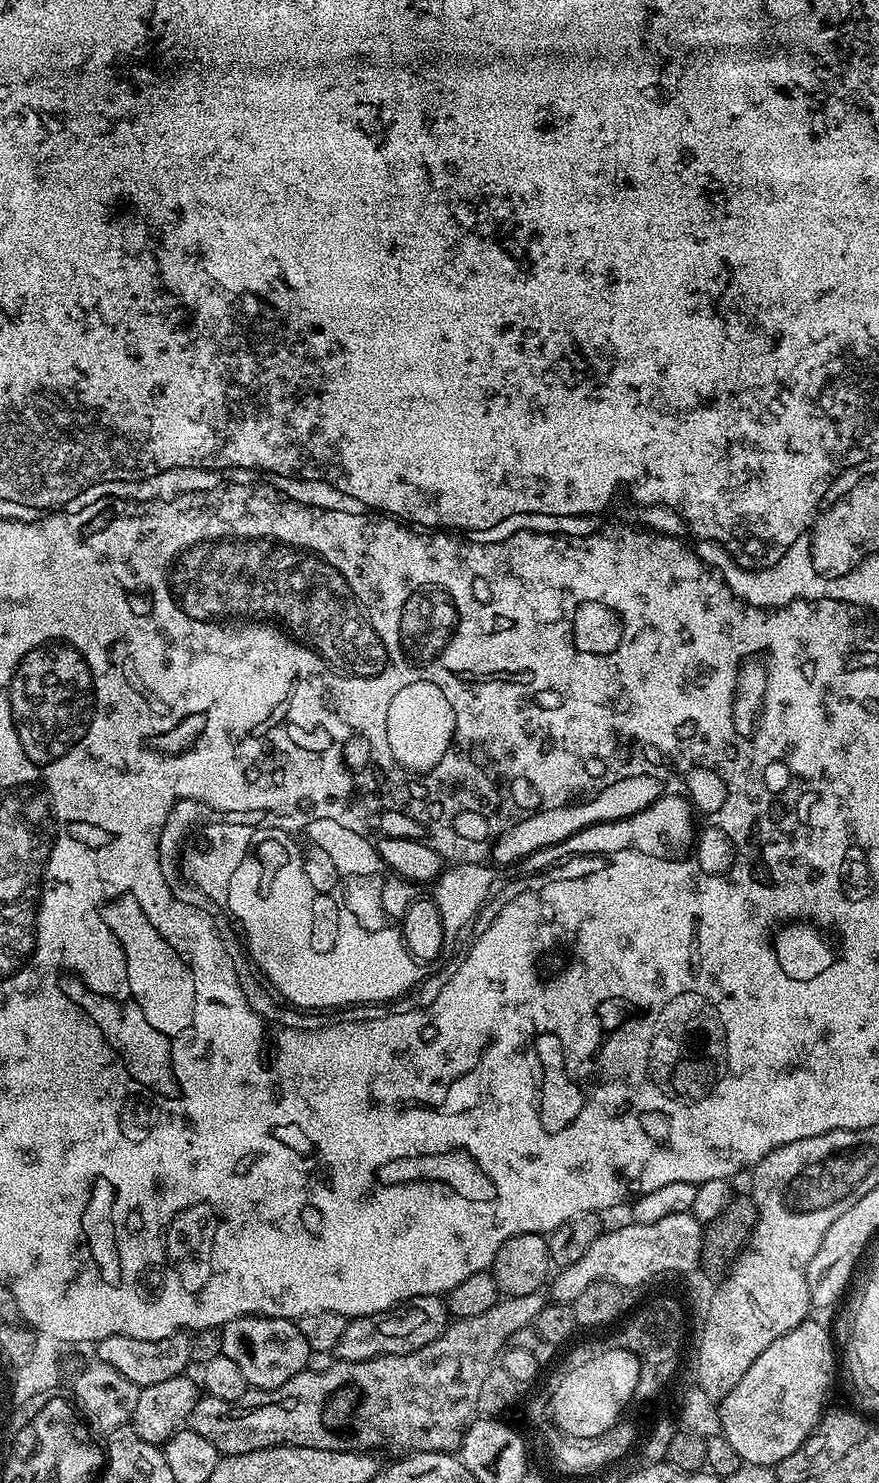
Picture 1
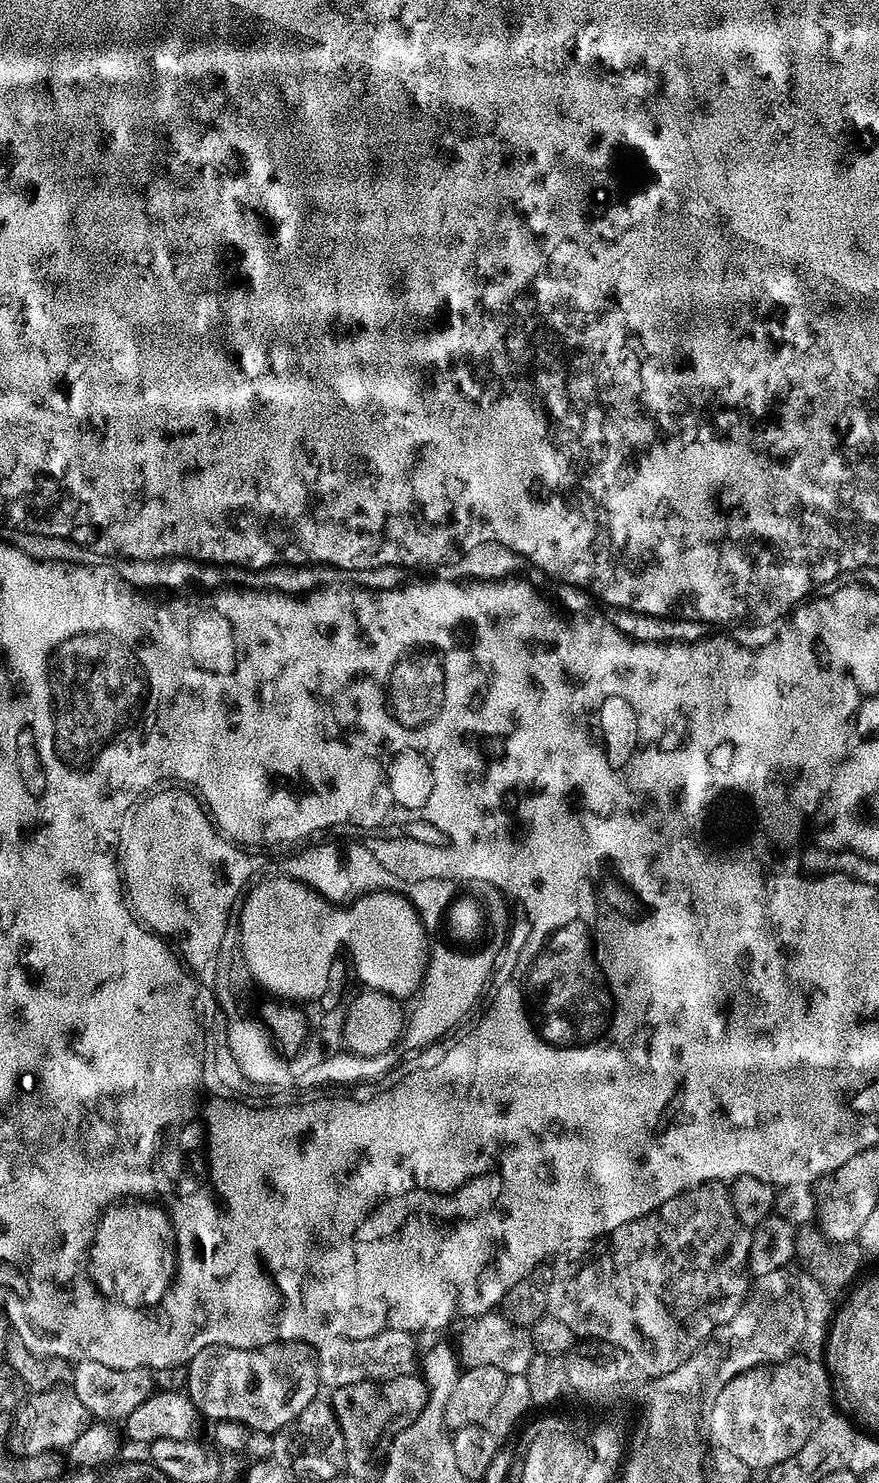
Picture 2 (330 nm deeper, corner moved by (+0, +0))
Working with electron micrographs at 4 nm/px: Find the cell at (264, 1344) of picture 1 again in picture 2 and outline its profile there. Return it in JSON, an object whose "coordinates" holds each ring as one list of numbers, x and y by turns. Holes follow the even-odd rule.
{"coordinates":[[286,1340,279,1344,267,1344,261,1348,231,1348,211,1344,206,1350,198,1350,194,1358,188,1361,188,1382,186,1394,194,1402,196,1411,209,1421,233,1420,244,1424,253,1433,268,1432,274,1434,280,1428,290,1424,312,1400,317,1399,322,1385,316,1354,313,1345,302,1344,299,1340]]}

